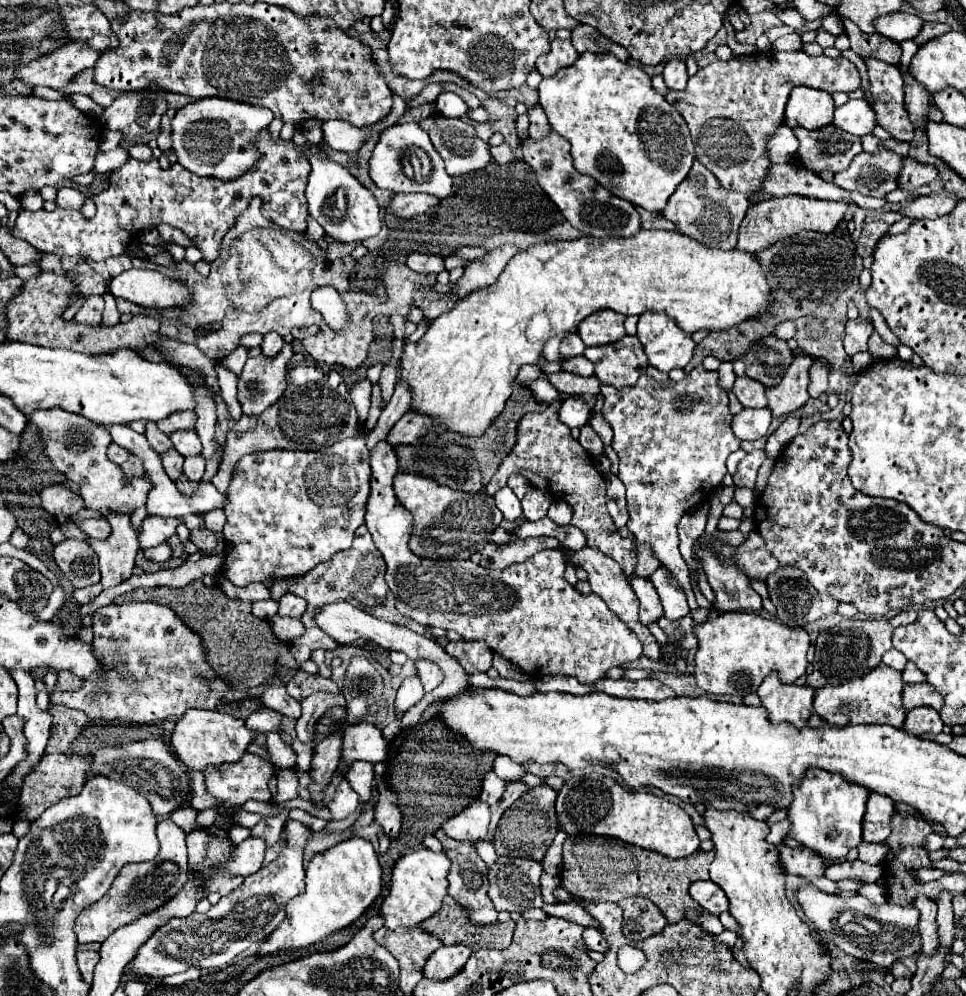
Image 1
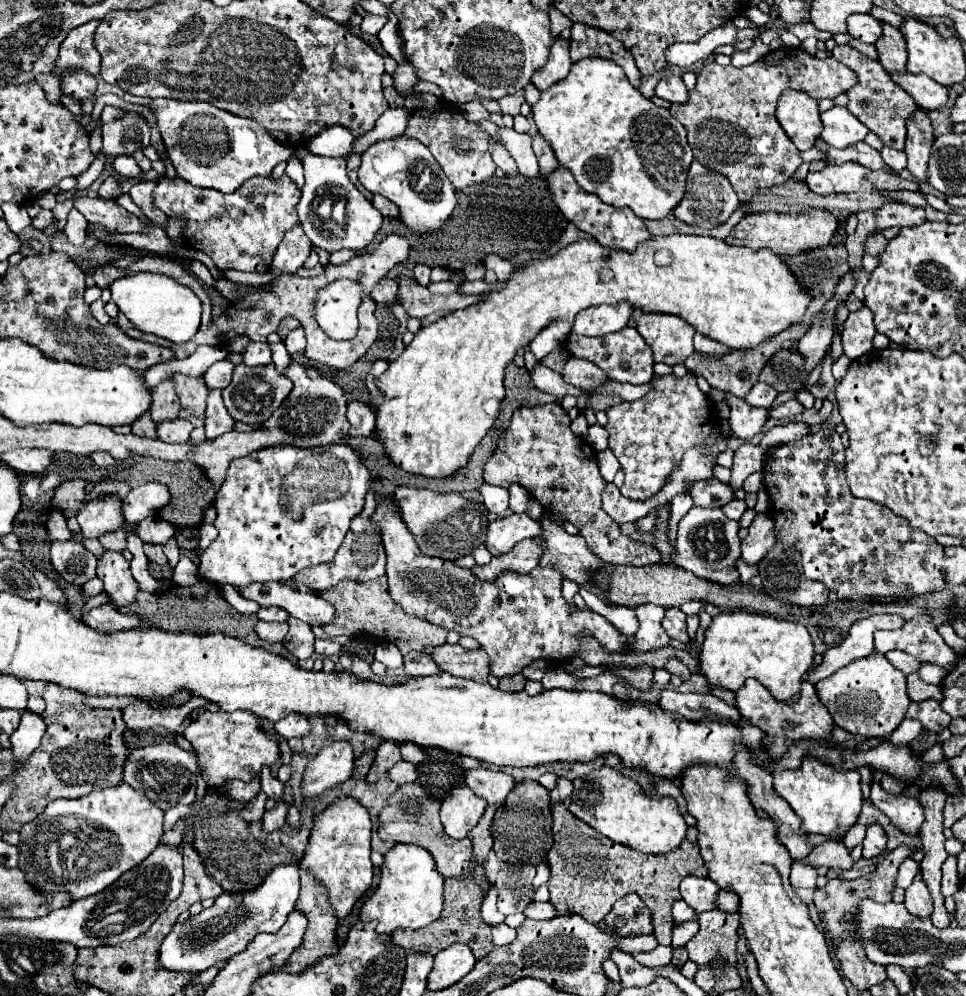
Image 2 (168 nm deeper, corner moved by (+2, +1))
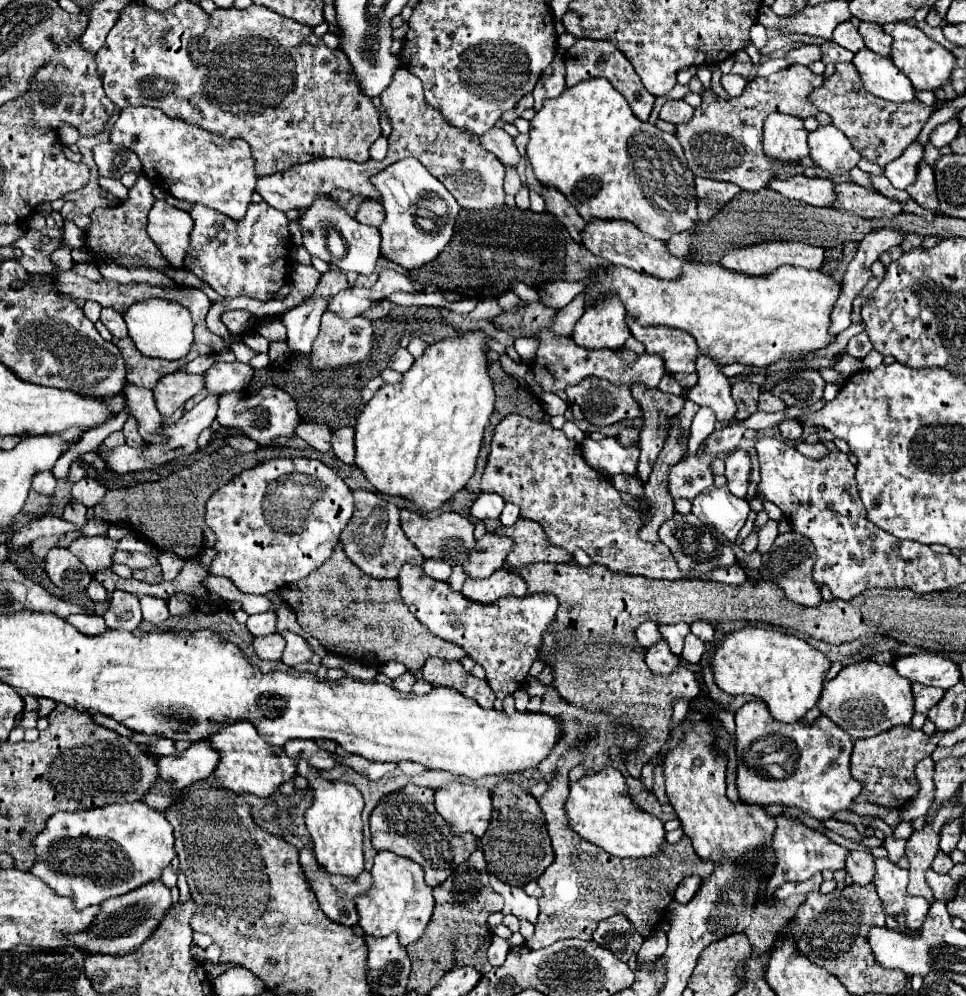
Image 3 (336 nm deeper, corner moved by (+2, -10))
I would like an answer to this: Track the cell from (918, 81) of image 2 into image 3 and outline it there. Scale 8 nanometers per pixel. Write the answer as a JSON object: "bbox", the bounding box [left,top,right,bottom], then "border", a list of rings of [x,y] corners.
{"bbox":[852,49,916,103],"border":[[[862,49],[854,55],[852,63],[856,65],[864,87],[886,101],[894,103],[908,103],[916,101],[916,89],[912,89],[912,81],[892,65],[892,59],[882,57],[870,49]]]}

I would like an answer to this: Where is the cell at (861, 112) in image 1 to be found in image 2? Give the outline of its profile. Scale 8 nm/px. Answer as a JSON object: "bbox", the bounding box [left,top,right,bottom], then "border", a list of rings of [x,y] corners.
{"bbox":[820,106,868,148],"border":[[[834,106],[822,112],[820,118],[824,124],[820,138],[834,148],[848,148],[868,134],[868,128],[856,116],[848,114],[844,106]]]}

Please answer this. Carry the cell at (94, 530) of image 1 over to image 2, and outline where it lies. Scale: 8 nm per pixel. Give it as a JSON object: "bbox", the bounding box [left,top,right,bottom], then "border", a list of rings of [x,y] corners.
{"bbox":[100,528,126,550],"border":[[[120,528],[112,534],[104,534],[104,538],[100,538],[100,544],[106,548],[106,550],[126,550],[126,532]]]}

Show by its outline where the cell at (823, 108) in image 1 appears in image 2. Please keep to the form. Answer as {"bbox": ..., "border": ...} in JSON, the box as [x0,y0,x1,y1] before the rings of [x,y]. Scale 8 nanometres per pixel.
{"bbox":[776,90,820,150],"border":[[[786,90],[776,106],[776,120],[798,150],[808,150],[820,136],[818,102],[804,92]]]}

